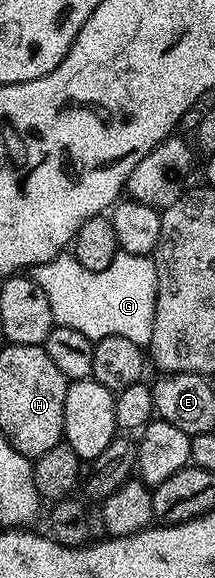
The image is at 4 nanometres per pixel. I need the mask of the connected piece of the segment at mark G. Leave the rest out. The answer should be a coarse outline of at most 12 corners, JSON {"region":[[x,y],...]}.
{"region":[[71,254],[34,279],[57,325],[151,345],[156,261]]}

